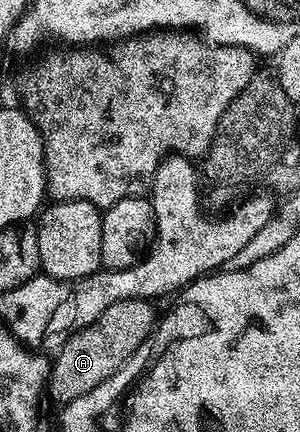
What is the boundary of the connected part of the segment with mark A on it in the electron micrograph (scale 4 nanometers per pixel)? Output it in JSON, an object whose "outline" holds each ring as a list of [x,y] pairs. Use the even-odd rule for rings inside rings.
{"outline":[[[143,297],[110,303],[110,307],[106,307],[106,311],[98,315],[98,319],[94,319],[94,323],[70,334],[64,346],[55,350],[54,360],[50,365],[47,384],[50,397],[52,393],[54,400],[67,403],[109,381],[134,354],[147,346],[158,324],[158,312],[152,305],[155,304]]]}

